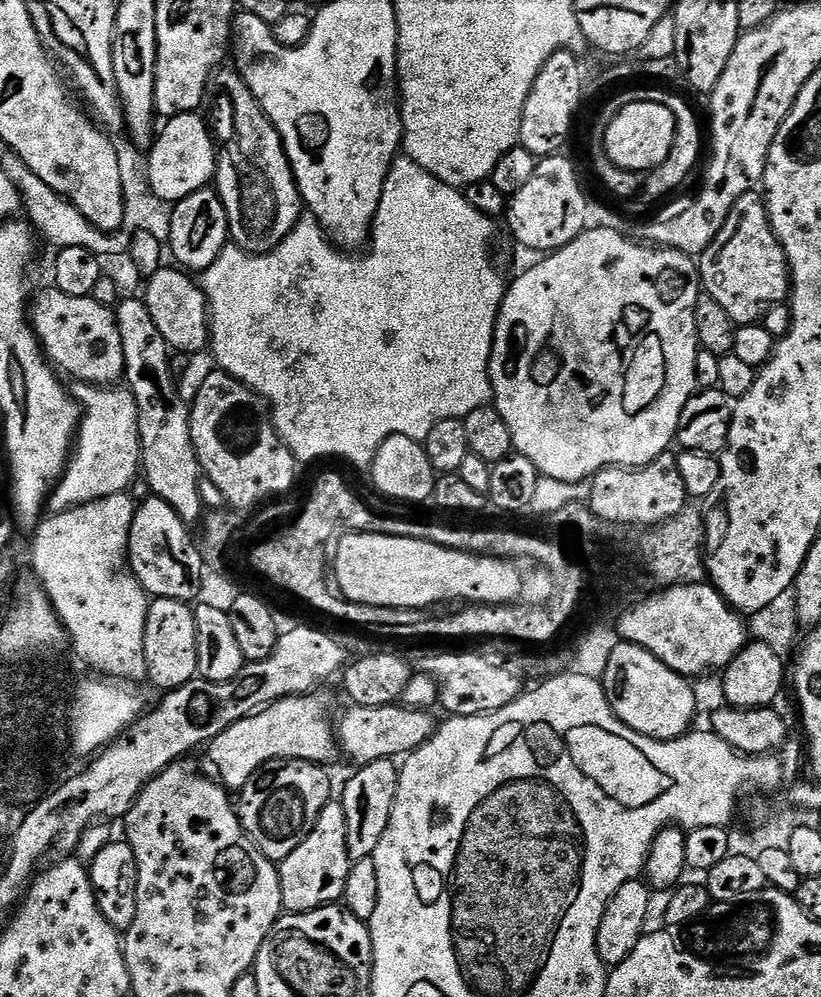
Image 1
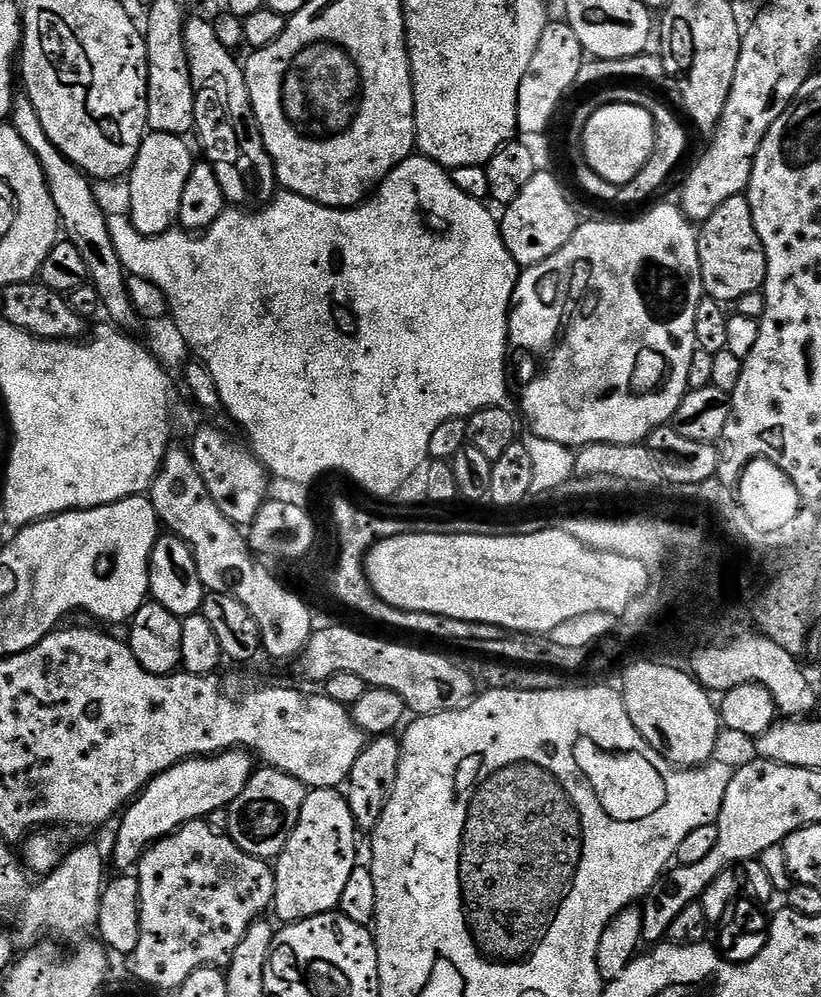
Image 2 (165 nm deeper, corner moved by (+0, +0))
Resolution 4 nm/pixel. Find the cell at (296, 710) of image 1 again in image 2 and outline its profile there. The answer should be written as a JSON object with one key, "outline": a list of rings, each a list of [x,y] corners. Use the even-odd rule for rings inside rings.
{"outline":[[[229,750],[207,758],[182,760],[170,771],[158,774],[144,787],[143,792],[123,809],[112,856],[110,852],[111,863],[113,860],[120,870],[135,869],[144,851],[158,843],[163,836],[168,836],[193,820],[212,818],[208,816],[215,812],[223,813],[228,805],[234,802],[234,798],[242,794],[253,771],[254,760],[249,753]]]}

